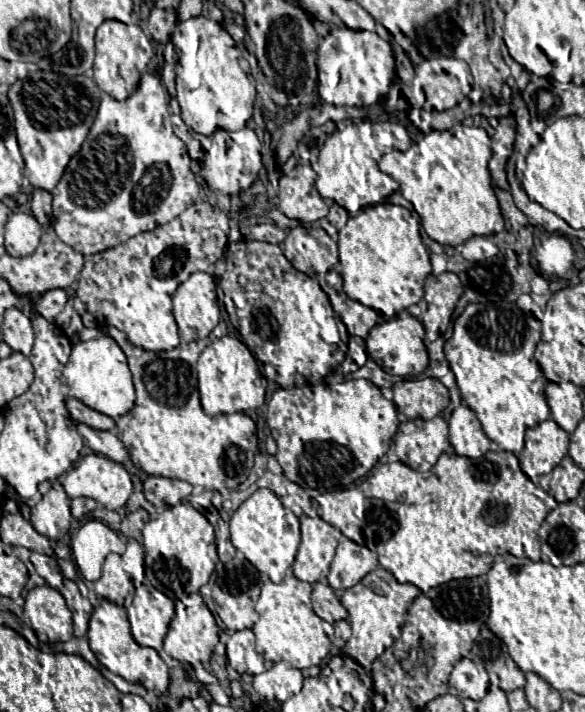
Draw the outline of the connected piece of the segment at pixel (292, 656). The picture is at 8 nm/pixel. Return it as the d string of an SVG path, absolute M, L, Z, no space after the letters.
M294 576L286 578L280 585L272 581L266 581L262 585L262 593L256 603L260 621L252 627L252 631L256 635L256 651L264 659L274 663L288 661L292 667L304 669L320 665L322 659L330 653L332 643L324 631L324 621L312 609L311 592L312 585Z

